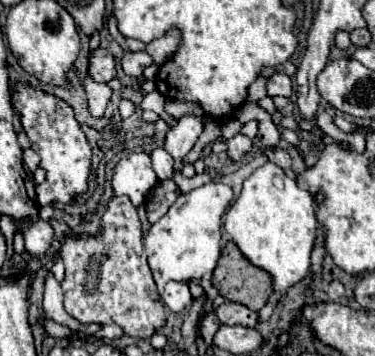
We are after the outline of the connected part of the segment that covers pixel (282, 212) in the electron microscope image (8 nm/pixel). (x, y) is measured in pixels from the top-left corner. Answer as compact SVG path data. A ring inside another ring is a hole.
M268 161L260 165L244 181L242 193L226 213L224 229L250 263L266 269L274 277L274 295L270 297L270 303L258 311L258 323L268 321L280 295L308 275L316 227L318 221L312 195L306 189L300 189L298 181L288 177L276 163Z

